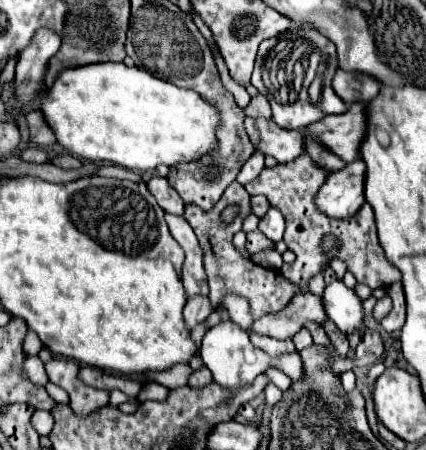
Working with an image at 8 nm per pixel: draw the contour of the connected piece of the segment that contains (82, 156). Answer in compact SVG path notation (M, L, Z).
M103 62L103 64L91 64L91 66L79 66L79 68L73 68L73 70L63 70L63 74L59 74L59 78L55 78L55 84L45 94L39 96L39 110L45 118L45 122L49 124L49 128L53 130L57 144L61 144L75 158L79 158L83 162L111 162L111 164L117 164L117 166L123 166L123 168L129 168L129 170L139 170L139 172L153 170L159 164L175 166L177 162L189 162L189 160L203 156L205 152L209 152L215 146L215 128L219 124L217 110L211 104L207 104L197 92L179 88L179 86L165 82L165 80L159 80L153 74L145 72L143 68L129 68L123 62Z

